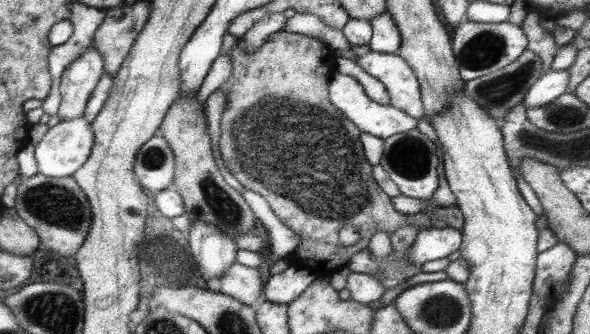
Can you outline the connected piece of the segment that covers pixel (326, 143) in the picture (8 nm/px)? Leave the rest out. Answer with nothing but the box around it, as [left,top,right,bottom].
[217,30,463,278]

